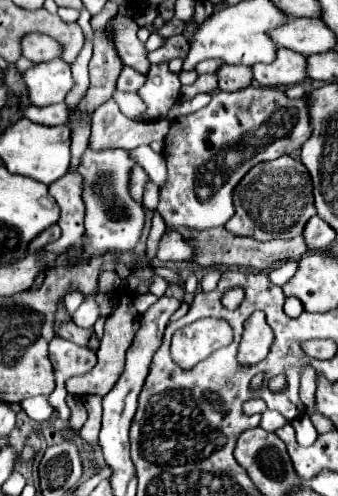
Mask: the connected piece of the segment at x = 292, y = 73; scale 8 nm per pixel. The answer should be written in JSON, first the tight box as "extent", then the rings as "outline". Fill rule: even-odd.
{"extent":[252,49,306,87],"outline":[[[278,49],[278,59],[270,65],[258,63],[252,67],[254,79],[268,87],[290,87],[306,79],[306,57],[292,49]]]}

